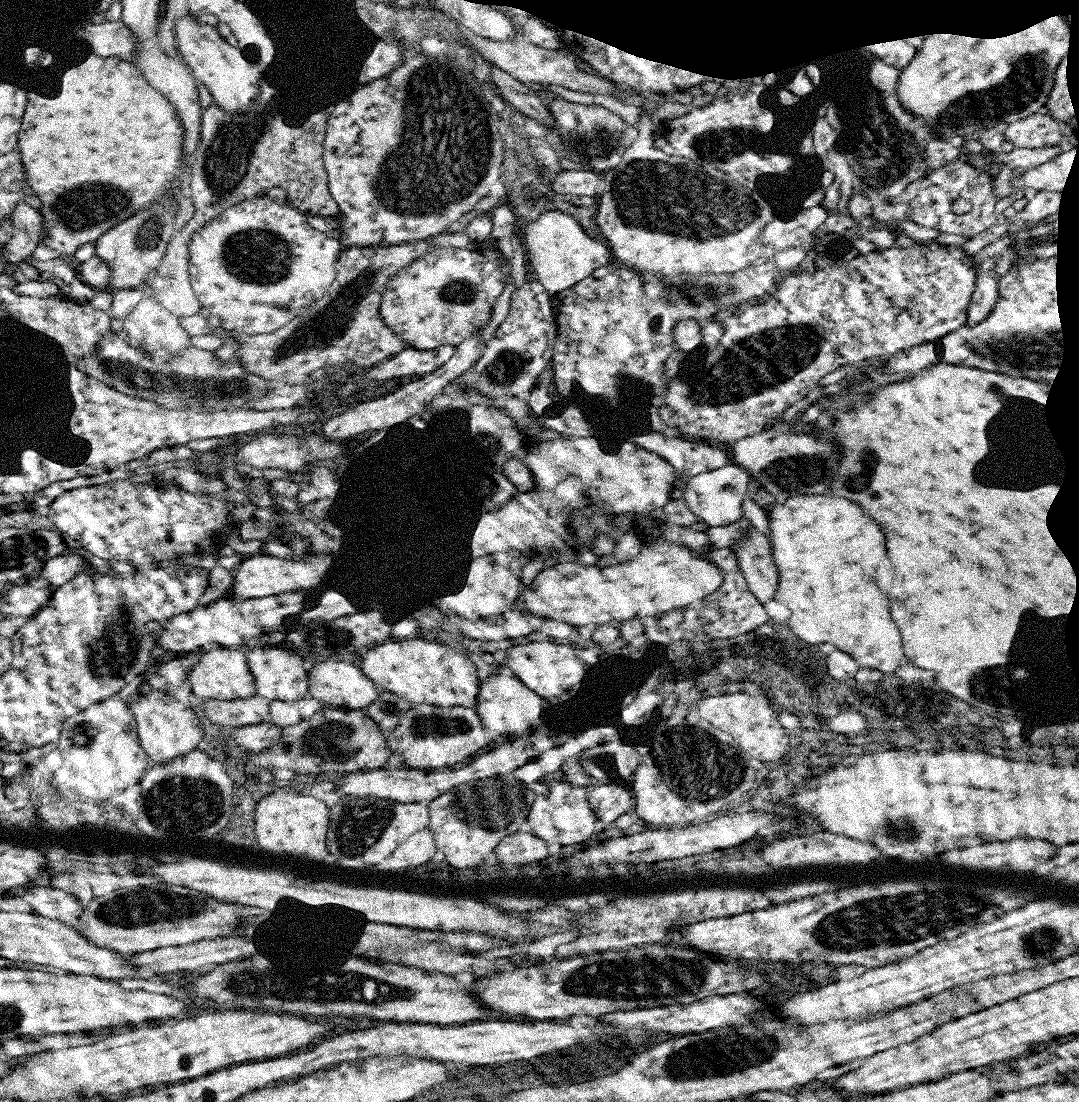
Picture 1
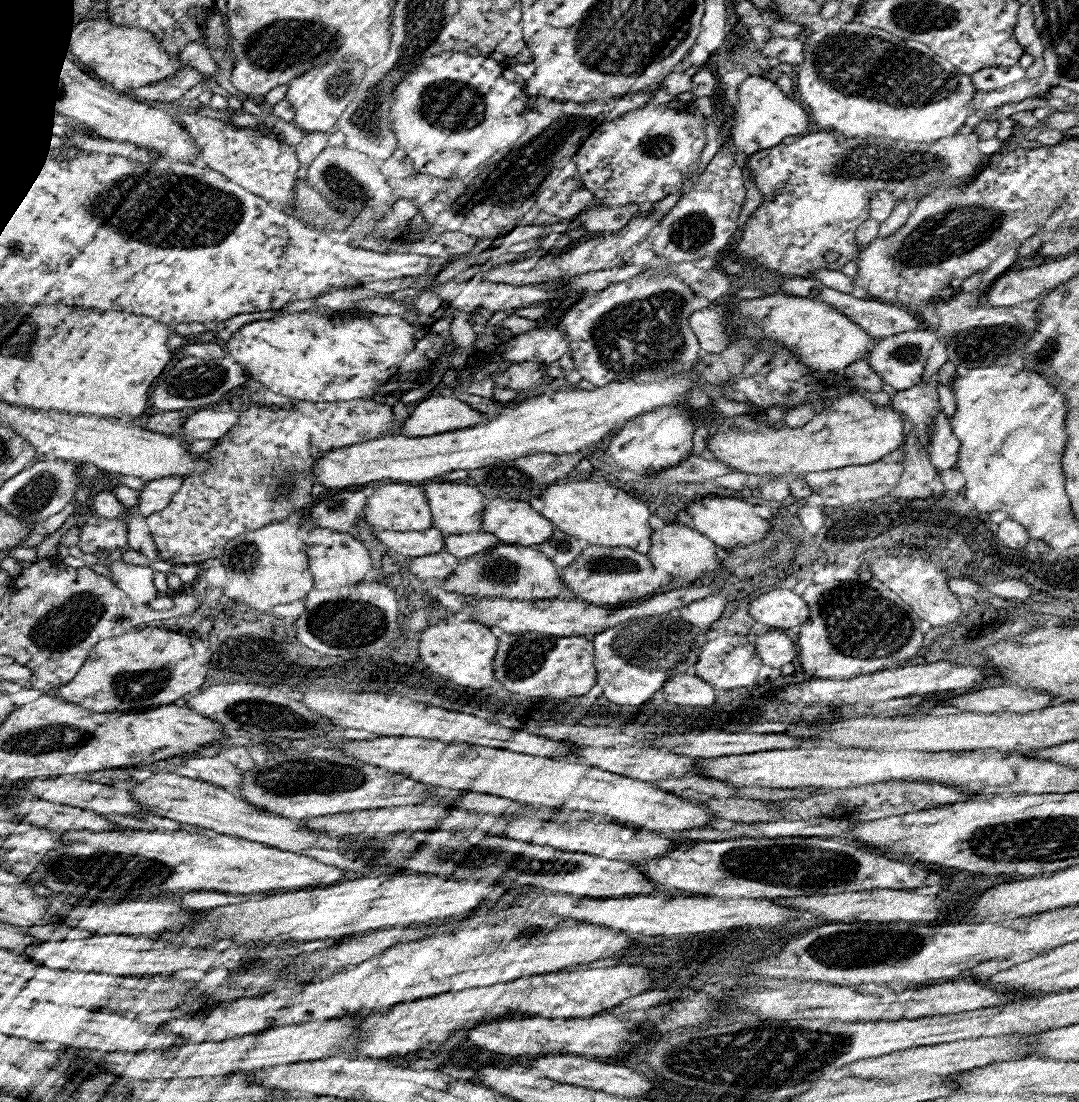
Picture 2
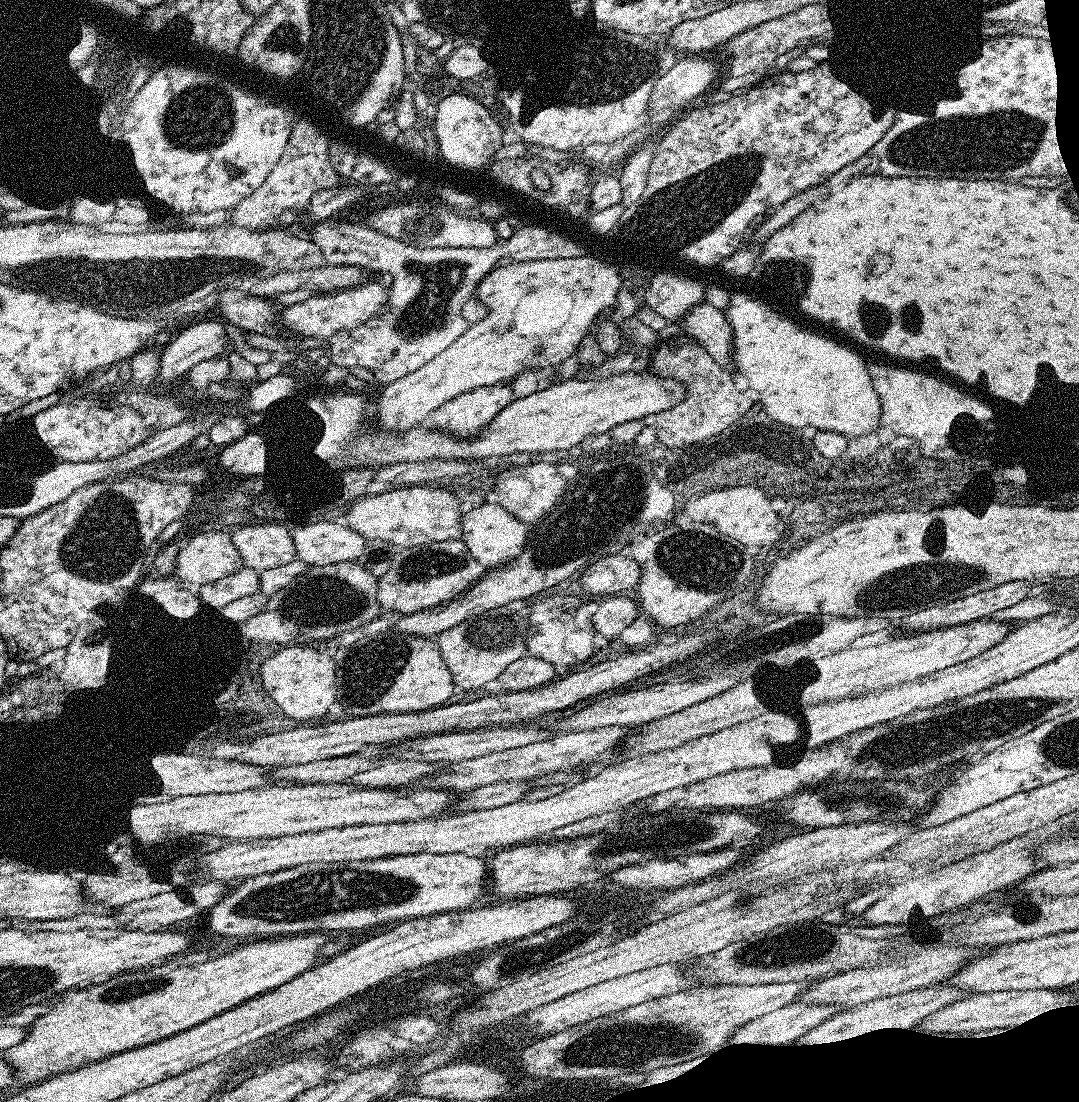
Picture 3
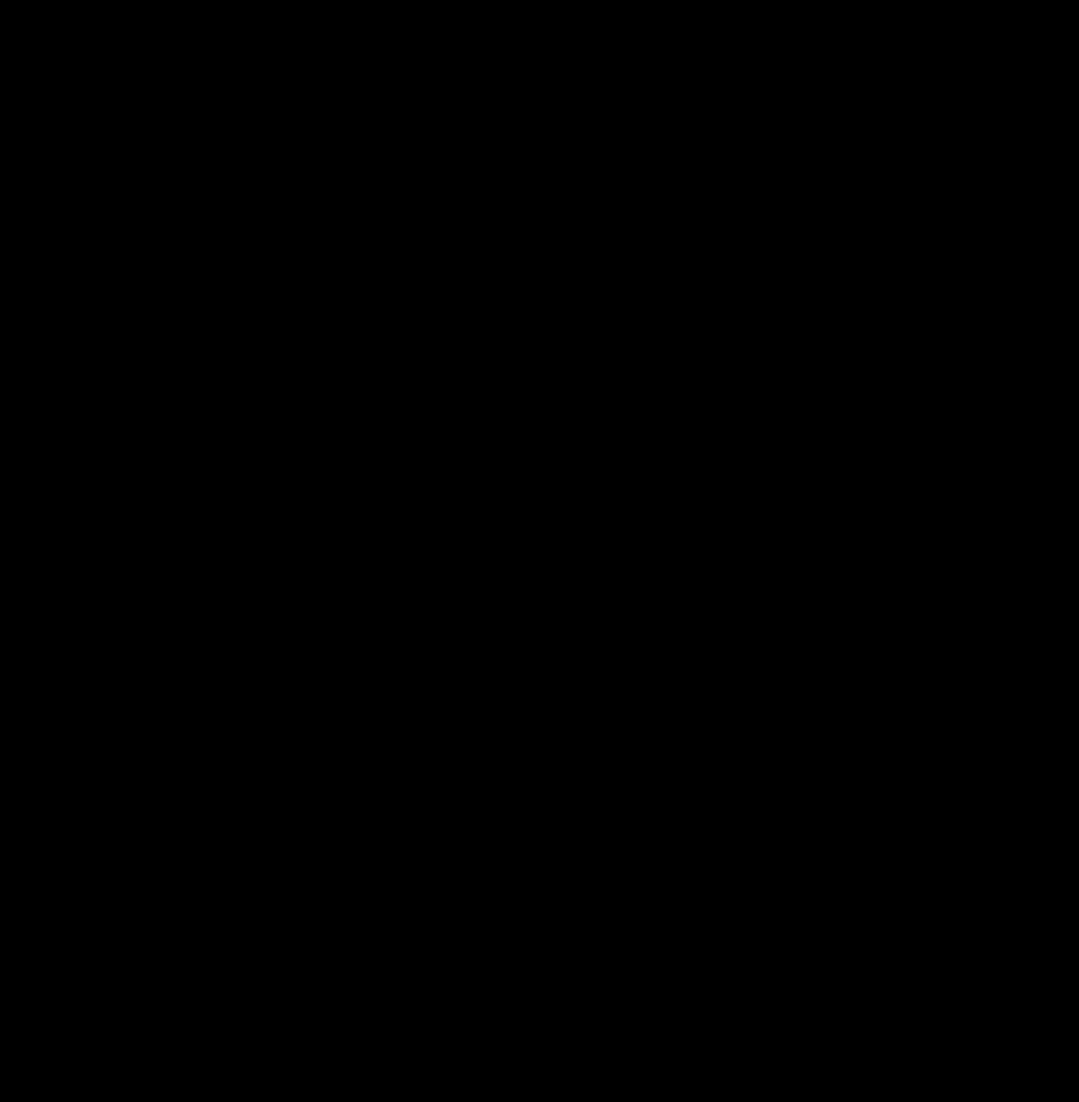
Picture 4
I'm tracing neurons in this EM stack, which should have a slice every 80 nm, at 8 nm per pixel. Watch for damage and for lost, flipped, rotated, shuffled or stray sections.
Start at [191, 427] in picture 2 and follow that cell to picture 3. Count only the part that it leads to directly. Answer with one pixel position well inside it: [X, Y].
[0, 532]

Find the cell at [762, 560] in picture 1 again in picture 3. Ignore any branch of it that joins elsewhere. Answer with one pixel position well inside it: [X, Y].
[708, 325]

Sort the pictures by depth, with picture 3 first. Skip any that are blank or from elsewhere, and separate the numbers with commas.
3, 1, 2

